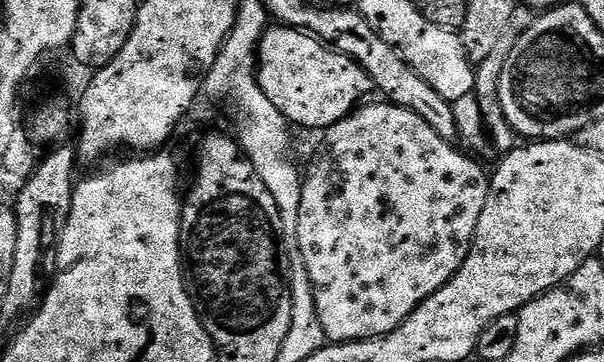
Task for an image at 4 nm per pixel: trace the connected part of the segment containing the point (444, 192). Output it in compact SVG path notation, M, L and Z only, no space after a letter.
M391 103L368 104L361 104L347 117L323 130L321 137L324 138L320 141L320 150L309 163L308 173L306 169L302 177L304 186L302 205L298 207L298 247L302 251L302 259L306 259L306 271L310 273L318 319L322 319L322 331L325 338L332 343L373 341L376 337L384 337L399 327L423 301L430 299L434 291L442 288L456 274L458 267L462 267L472 246L474 231L478 227L478 215L482 215L482 207L486 207L488 198L490 177L487 172L484 174L484 169L480 166L483 164L479 160L461 151L453 142L444 141L438 131L434 131L434 127L426 123L426 119L418 119L414 111L406 111Z

